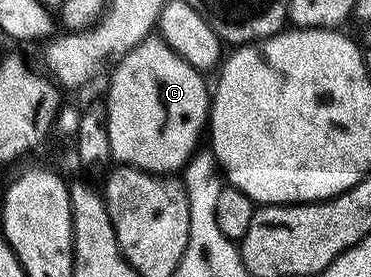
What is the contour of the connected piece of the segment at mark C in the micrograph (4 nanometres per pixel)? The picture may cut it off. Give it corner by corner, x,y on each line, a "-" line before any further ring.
149,36
138,43
111,71
112,83
108,86
108,112
111,161
125,166
135,166
150,174
175,175
183,171
184,165
192,159
201,145
208,124
210,109
210,86
204,83
205,75
195,70
174,48
167,46
158,36

